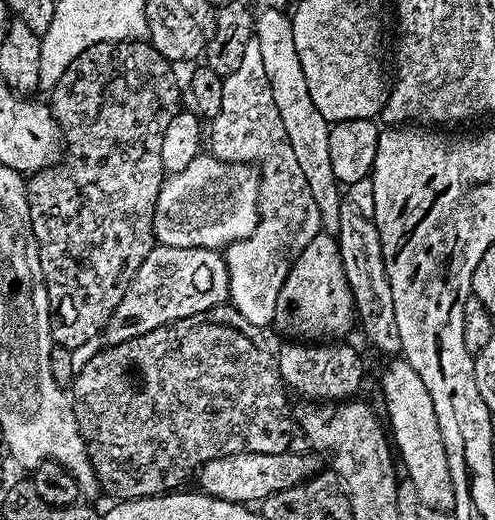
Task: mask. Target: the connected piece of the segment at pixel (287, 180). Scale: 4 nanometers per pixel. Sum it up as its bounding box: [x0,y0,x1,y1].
[209,40,321,326]

